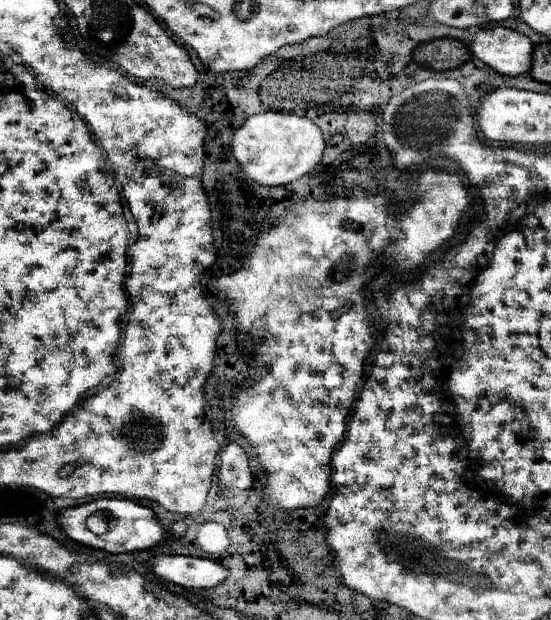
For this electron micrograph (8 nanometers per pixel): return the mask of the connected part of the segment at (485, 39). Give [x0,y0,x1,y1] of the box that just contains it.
[471,27,533,75]

